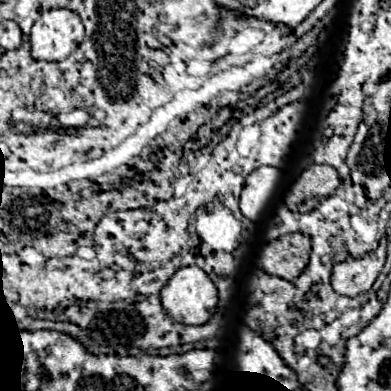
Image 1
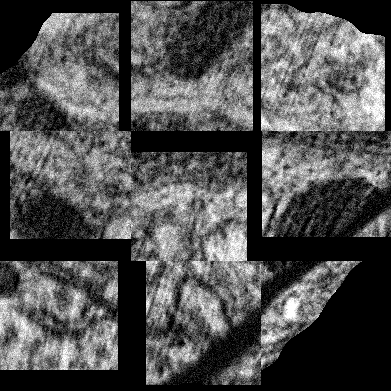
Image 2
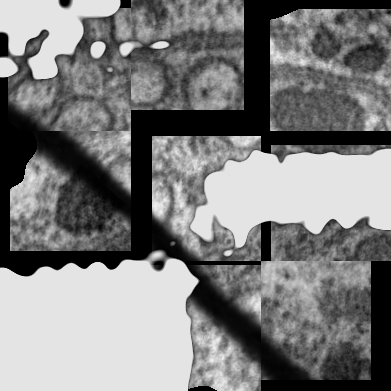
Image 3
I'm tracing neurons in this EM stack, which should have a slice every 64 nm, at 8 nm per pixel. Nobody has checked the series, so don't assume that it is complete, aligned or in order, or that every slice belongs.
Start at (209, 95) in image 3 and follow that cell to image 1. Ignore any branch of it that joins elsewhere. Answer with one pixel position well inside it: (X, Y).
(188, 295)

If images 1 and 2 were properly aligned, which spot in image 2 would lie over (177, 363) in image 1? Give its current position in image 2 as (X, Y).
(61, 288)

